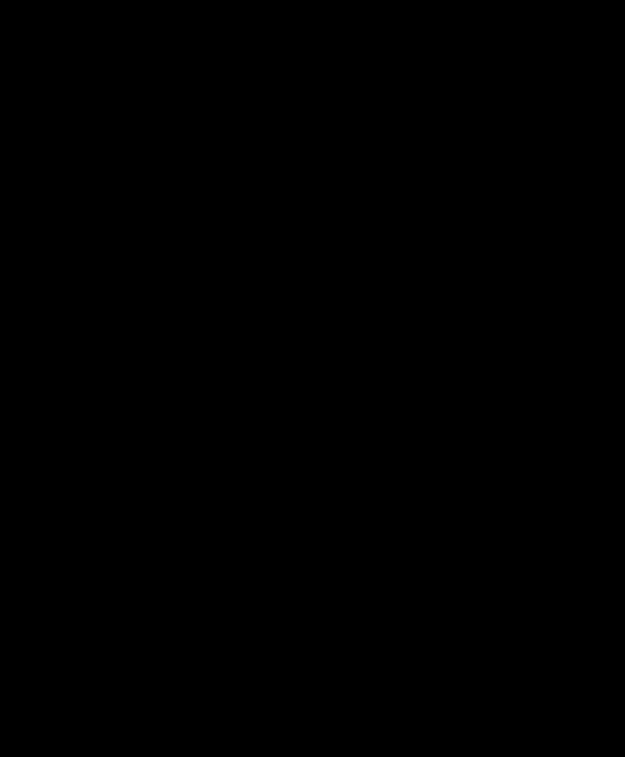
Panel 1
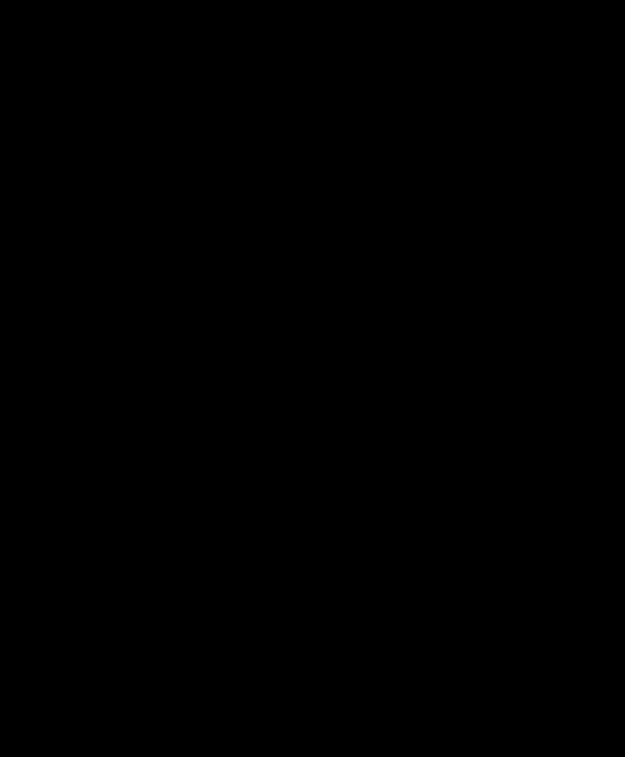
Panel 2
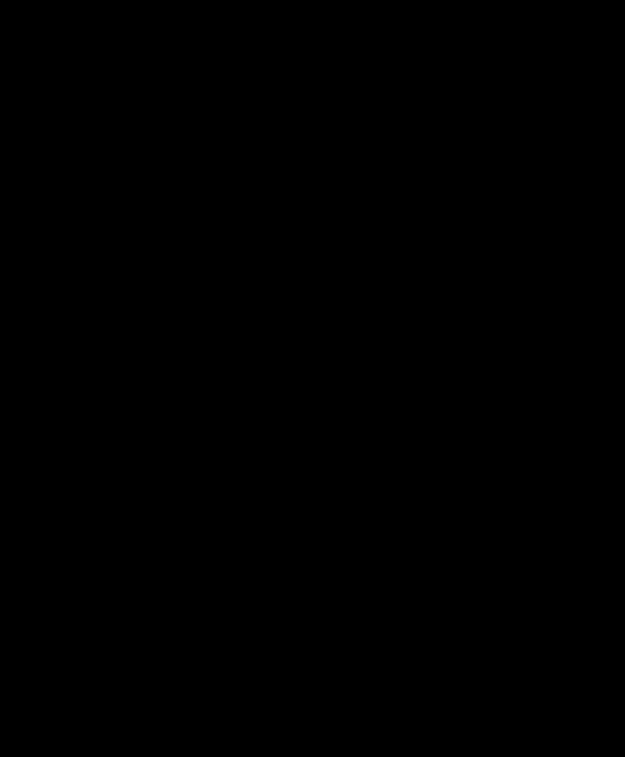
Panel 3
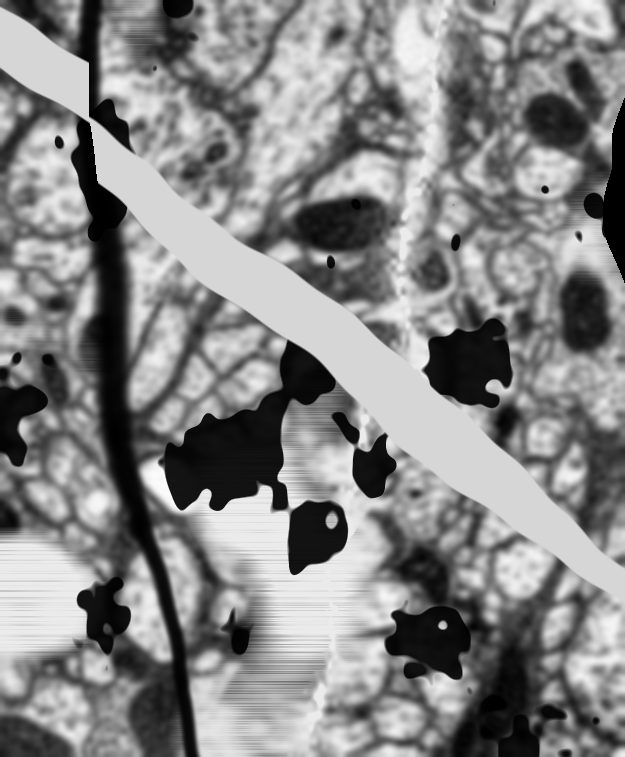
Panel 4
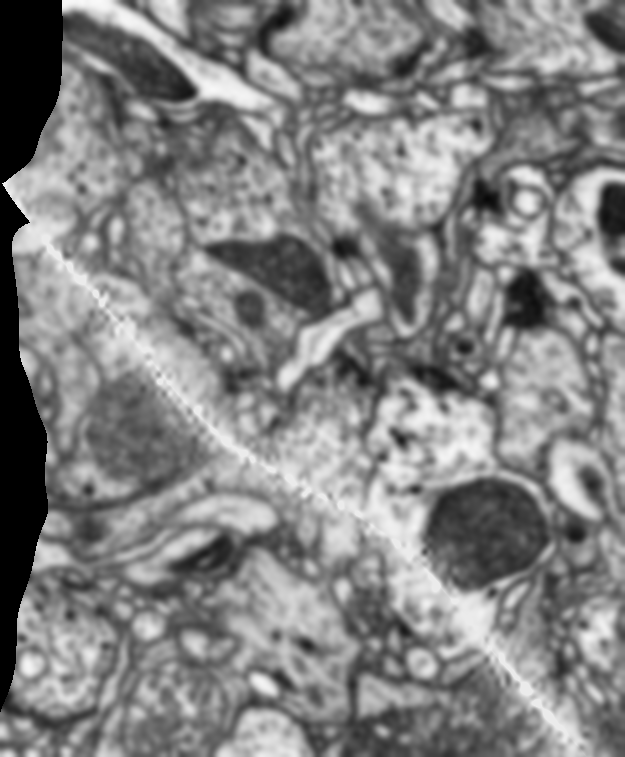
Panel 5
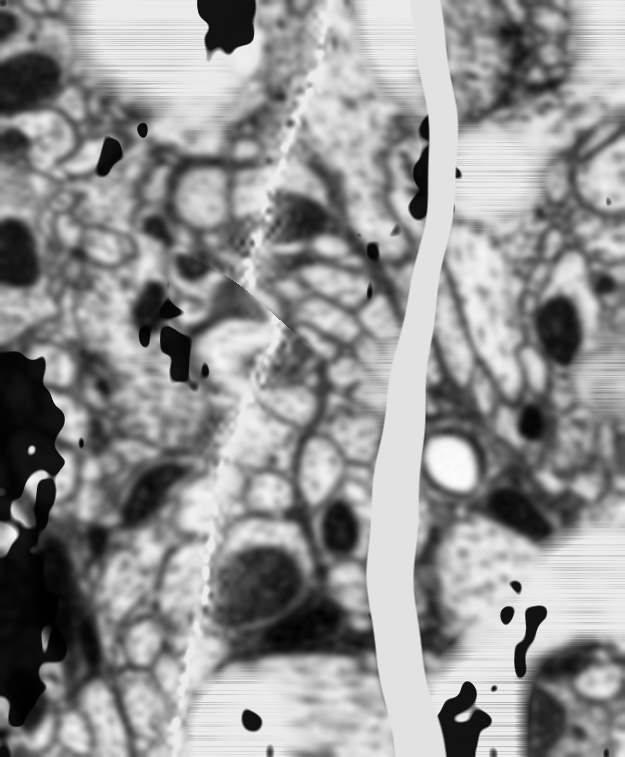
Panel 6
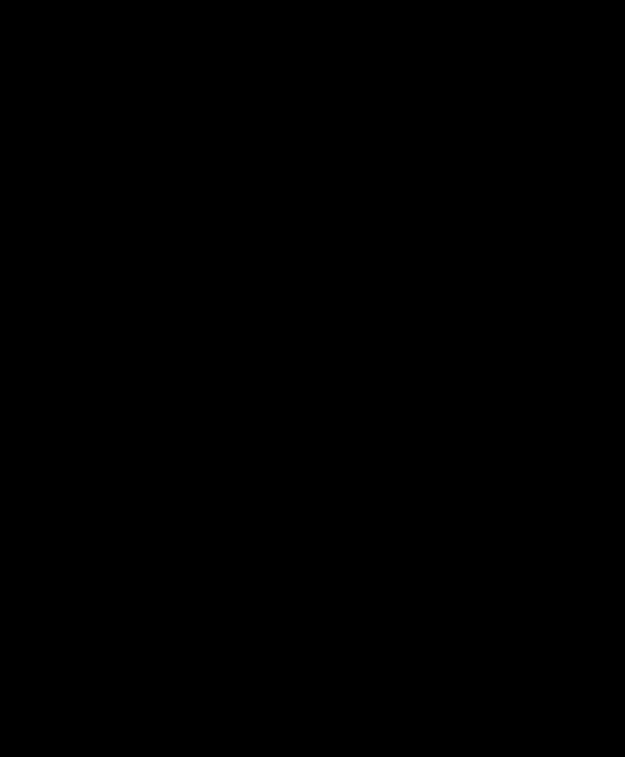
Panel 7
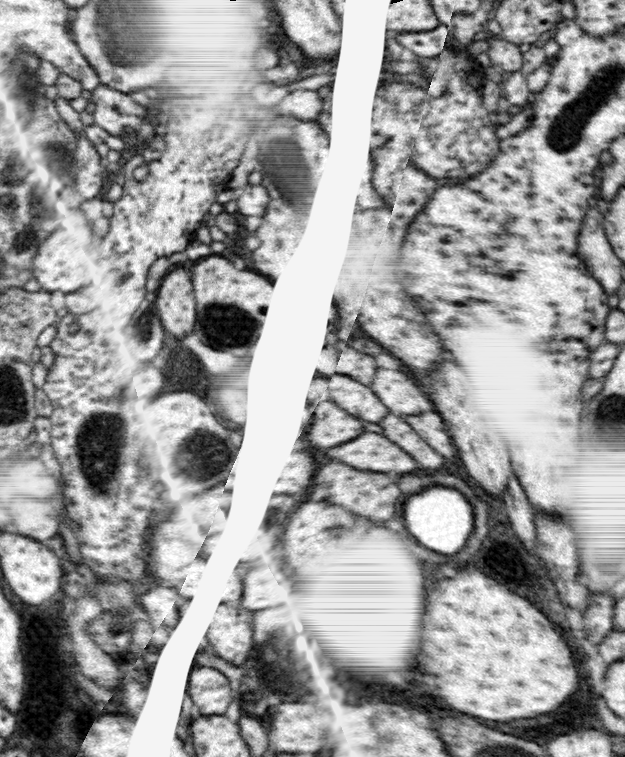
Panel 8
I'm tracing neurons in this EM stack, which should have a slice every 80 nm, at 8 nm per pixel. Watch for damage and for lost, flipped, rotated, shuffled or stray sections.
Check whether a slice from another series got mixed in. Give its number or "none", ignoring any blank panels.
5

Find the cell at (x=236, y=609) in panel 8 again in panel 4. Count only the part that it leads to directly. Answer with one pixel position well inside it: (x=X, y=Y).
(x=366, y=660)

